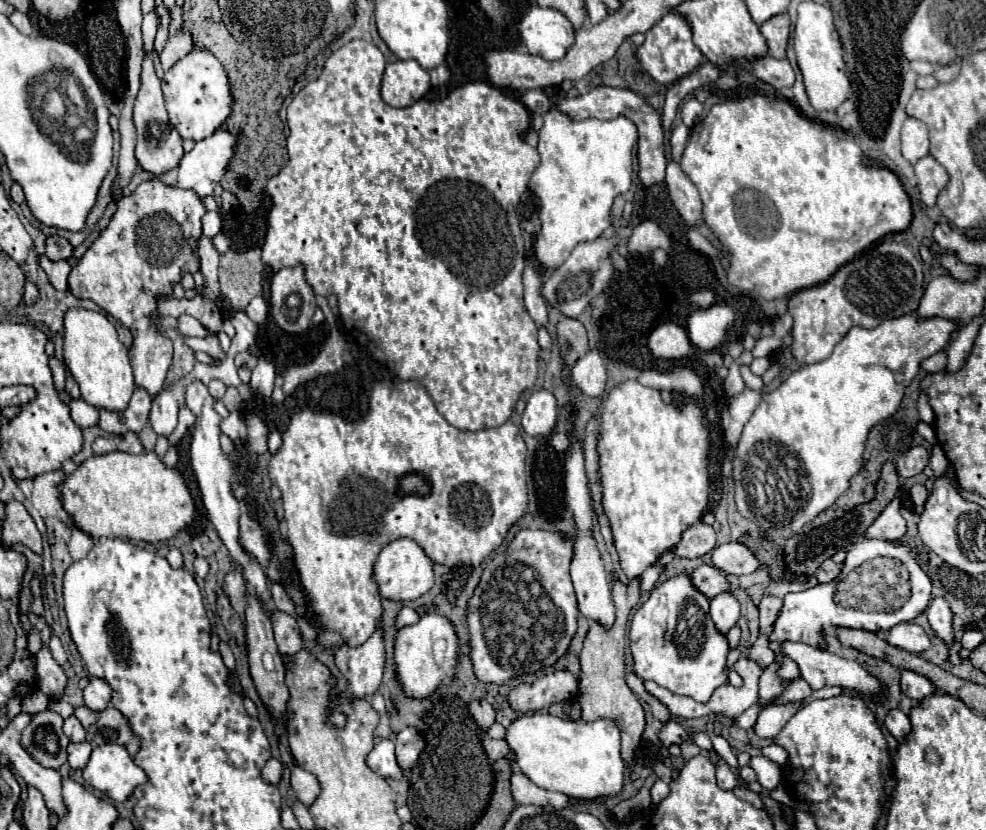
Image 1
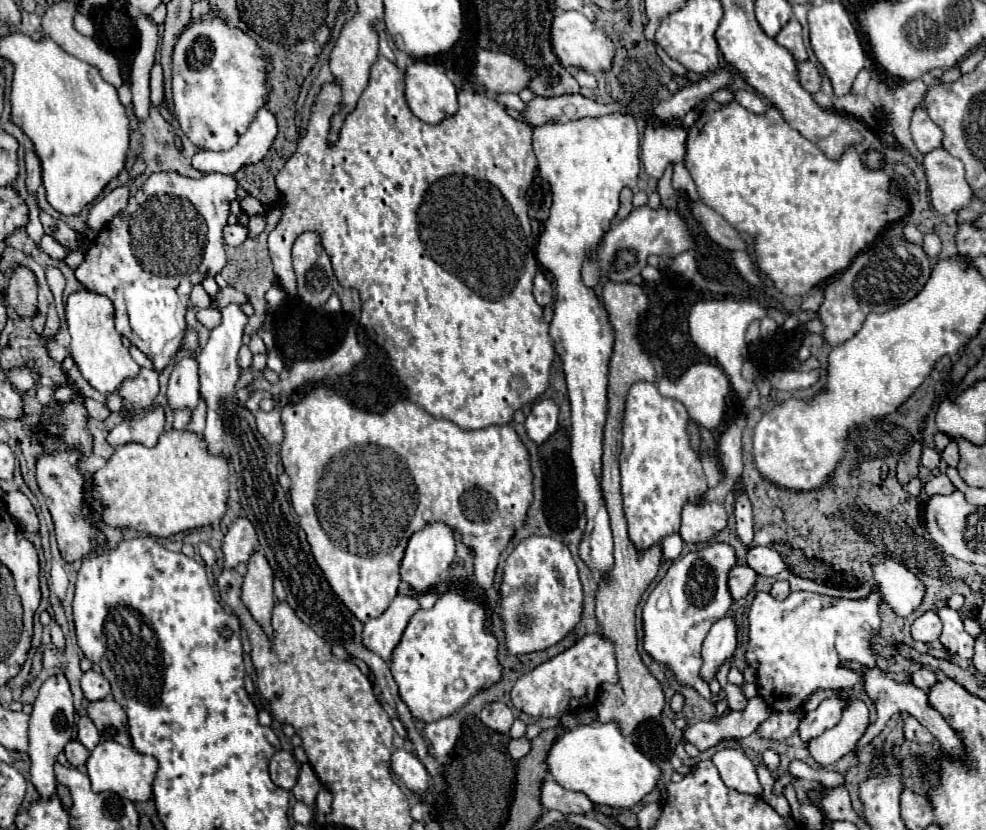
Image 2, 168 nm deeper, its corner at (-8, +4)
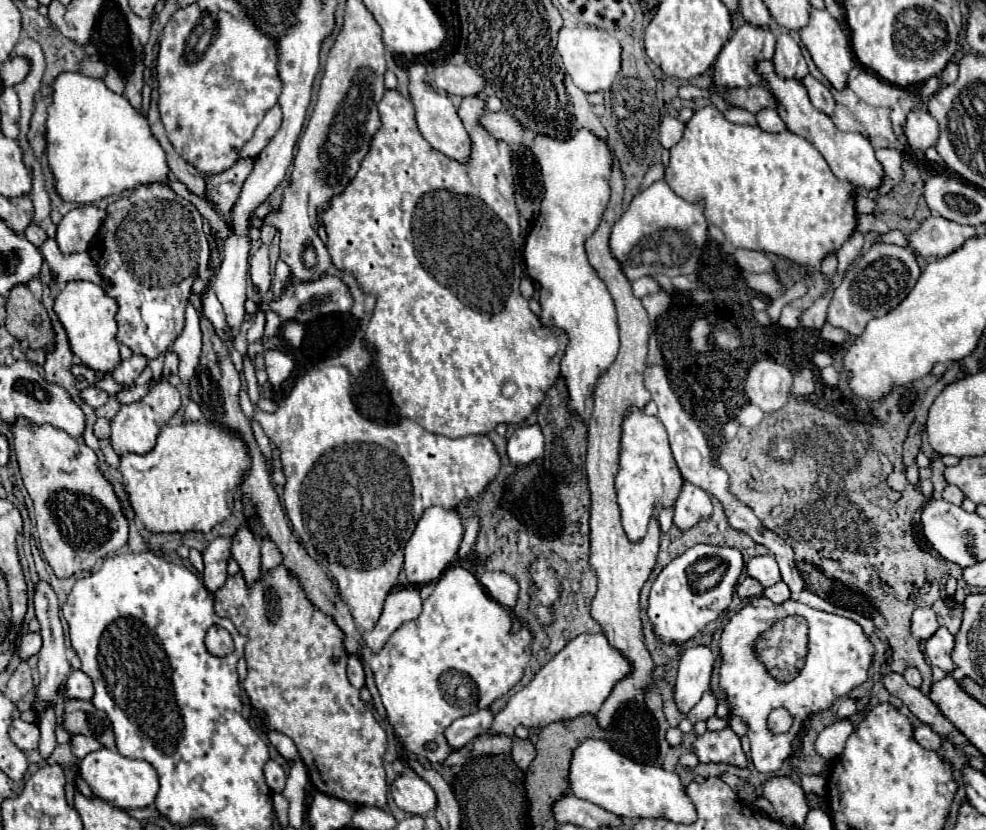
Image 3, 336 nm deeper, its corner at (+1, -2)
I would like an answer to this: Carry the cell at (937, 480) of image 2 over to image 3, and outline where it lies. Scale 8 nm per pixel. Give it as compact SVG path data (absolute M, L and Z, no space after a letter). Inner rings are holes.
M947 484L947 488L943 490L943 498L947 500L947 502L951 502L951 504L961 504L963 502L963 498L965 498L965 494L957 488L957 486L953 486L953 484Z

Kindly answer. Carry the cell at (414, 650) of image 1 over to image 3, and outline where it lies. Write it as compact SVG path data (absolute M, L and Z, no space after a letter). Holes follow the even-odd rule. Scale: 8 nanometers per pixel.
M449 566L435 584L433 594L423 602L423 612L419 618L395 630L379 652L371 652L371 648L363 646L361 658L373 672L381 702L387 712L387 722L391 724L397 742L411 756L427 764L435 764L443 762L451 752L445 730L457 718L487 708L493 700L501 698L521 682L525 666L531 658L531 638L533 632L527 626L521 626L519 632L513 632L513 618L509 608L495 602L483 590L473 572L465 570L463 566ZM429 740L437 742L439 748L435 752L425 750L425 742Z

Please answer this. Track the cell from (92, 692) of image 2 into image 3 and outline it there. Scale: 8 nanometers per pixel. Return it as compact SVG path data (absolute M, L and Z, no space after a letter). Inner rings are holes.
M71 670L65 676L65 696L77 698L77 700L91 700L93 698L93 684L91 678L81 670Z

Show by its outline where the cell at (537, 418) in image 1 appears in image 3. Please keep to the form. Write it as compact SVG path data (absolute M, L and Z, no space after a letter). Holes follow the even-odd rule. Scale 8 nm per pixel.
M537 424L521 426L507 442L507 456L513 466L527 466L543 456L543 434Z

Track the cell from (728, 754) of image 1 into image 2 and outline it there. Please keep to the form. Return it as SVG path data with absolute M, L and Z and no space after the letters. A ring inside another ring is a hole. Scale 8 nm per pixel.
M730 616L720 618L712 630L708 632L704 646L702 646L702 678L710 684L712 694L716 696L720 692L720 684L716 680L718 666L728 660L736 650L736 620Z

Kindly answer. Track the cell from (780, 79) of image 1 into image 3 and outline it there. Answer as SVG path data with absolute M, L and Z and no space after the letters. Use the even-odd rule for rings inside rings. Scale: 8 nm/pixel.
M807 74L803 78L803 86L807 88L809 98L811 98L811 104L817 110L821 110L821 112L825 112L829 116L835 112L835 100L833 100L833 94L829 92L829 88L825 88L821 82L817 82L811 74Z

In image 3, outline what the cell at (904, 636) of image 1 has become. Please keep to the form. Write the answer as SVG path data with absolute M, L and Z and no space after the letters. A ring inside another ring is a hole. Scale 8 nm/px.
M917 608L913 612L913 624L911 624L911 632L917 640L927 640L931 638L939 628L937 622L937 614L931 608Z

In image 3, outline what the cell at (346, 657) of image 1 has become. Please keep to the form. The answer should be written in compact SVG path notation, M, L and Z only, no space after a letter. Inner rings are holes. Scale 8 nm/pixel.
M399 588L399 590L393 590L387 600L385 600L385 606L383 606L383 614L375 626L375 630L371 632L365 632L363 634L363 640L365 644L373 650L373 652L379 652L387 638L399 628L403 626L407 620L413 620L415 616L419 616L421 612L421 596L419 596L419 588Z

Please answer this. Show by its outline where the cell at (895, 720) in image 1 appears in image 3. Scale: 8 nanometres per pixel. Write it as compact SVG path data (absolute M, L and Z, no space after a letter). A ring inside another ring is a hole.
M919 726L919 728L915 728L913 734L915 734L915 740L917 740L923 748L927 748L927 750L941 750L943 738L941 738L937 732L933 732L931 728Z

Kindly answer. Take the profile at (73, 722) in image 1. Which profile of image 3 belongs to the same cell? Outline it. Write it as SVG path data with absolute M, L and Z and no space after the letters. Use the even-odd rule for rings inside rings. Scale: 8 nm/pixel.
M75 734L75 736L71 736L71 750L73 750L73 754L81 760L81 758L85 758L89 752L95 752L95 750L99 750L101 748L101 744L95 740L95 738L89 738L89 736L83 736L83 734Z

